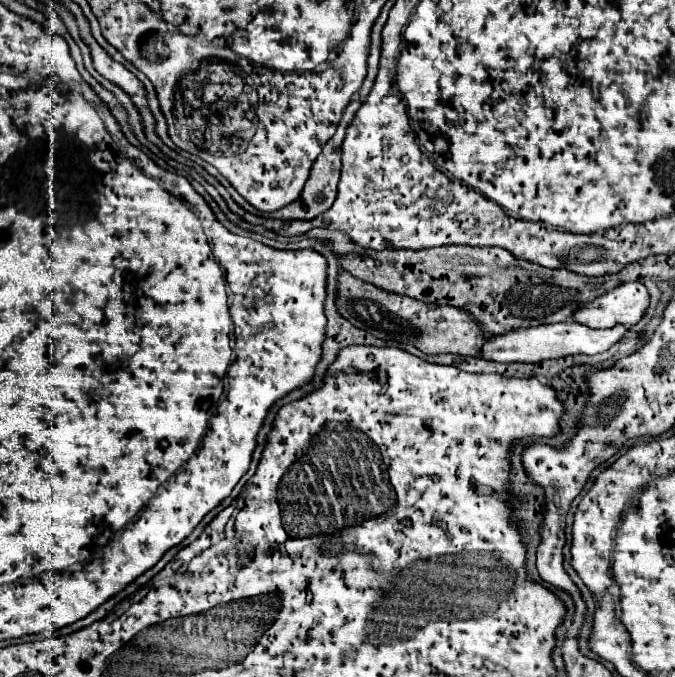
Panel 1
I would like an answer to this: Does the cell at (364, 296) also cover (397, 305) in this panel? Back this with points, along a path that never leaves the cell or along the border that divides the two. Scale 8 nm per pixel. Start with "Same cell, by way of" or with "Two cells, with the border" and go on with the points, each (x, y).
Same cell, by way of (383, 301)

